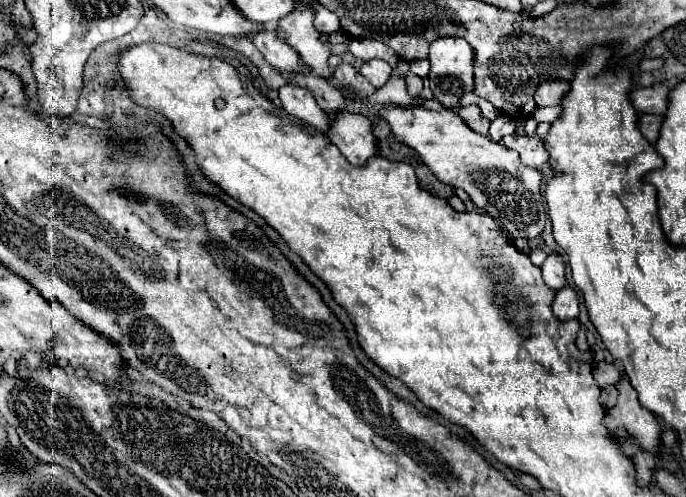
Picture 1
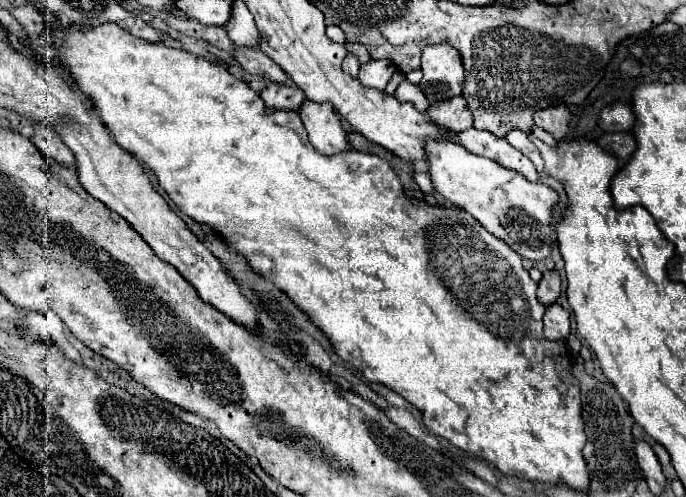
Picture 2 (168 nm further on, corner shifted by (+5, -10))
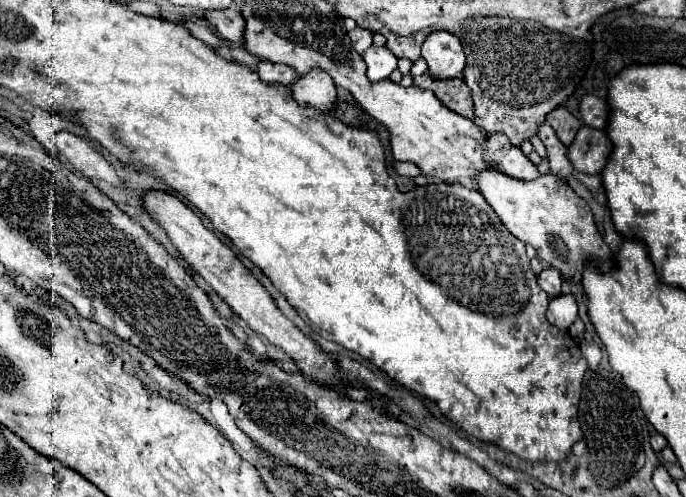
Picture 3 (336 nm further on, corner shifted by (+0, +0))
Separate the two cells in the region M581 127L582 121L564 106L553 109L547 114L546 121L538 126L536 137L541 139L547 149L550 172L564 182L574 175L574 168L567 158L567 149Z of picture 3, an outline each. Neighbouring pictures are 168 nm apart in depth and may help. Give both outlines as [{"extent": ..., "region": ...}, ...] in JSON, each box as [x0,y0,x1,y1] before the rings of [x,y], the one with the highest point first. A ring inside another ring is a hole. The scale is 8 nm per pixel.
[{"extent":[546,106,582,147],"region":[[[562,106],[553,109],[546,116],[546,122],[549,123],[560,143],[568,147],[574,142],[577,131],[582,127],[582,121],[571,114],[568,108]]]},{"extent":[538,121,574,182],"region":[[[542,121],[538,126],[538,134],[545,149],[547,149],[547,157],[551,173],[558,176],[560,180],[567,182],[569,176],[574,175],[574,168],[567,158],[567,149],[565,145],[560,143],[555,131],[551,128],[548,122]]]}]

